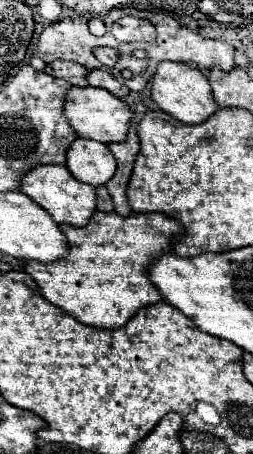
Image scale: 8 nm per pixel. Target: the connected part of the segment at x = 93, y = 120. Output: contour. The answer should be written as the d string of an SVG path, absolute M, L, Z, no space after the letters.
M73 86L65 100L65 116L81 138L91 138L97 142L111 144L111 142L121 142L127 138L133 112L121 98L113 96L107 90L93 88L93 86L85 86L85 88Z

